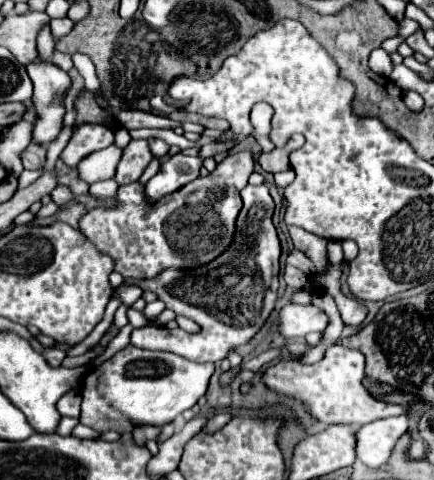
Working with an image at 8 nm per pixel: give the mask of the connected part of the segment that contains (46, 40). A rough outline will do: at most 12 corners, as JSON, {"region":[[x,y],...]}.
{"region":[[49,27],[39,33],[37,49],[42,60],[51,60],[55,41]]}

